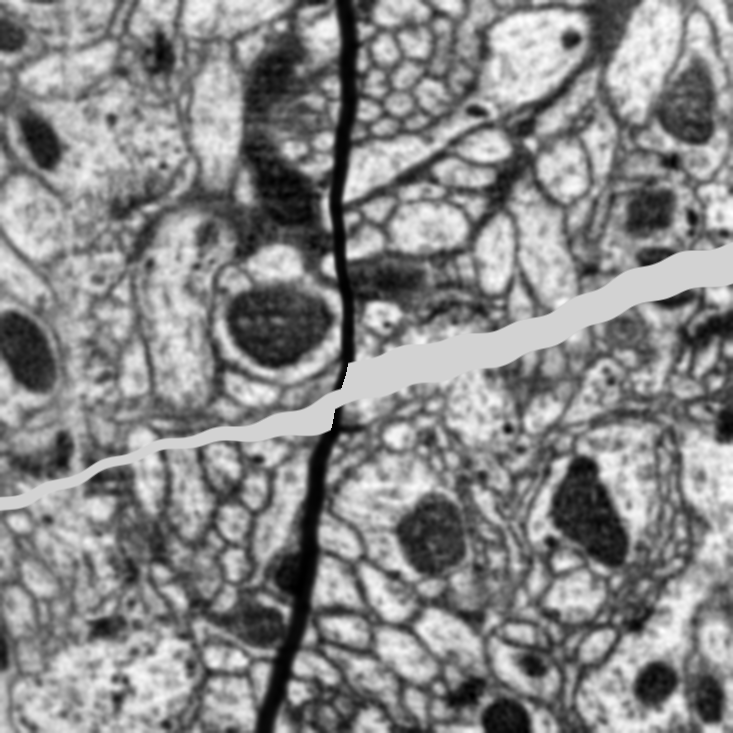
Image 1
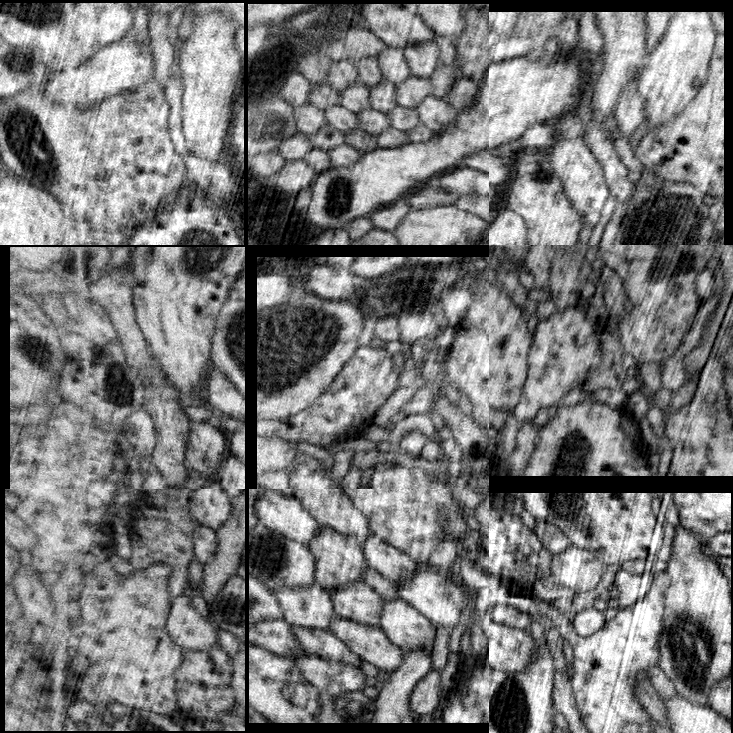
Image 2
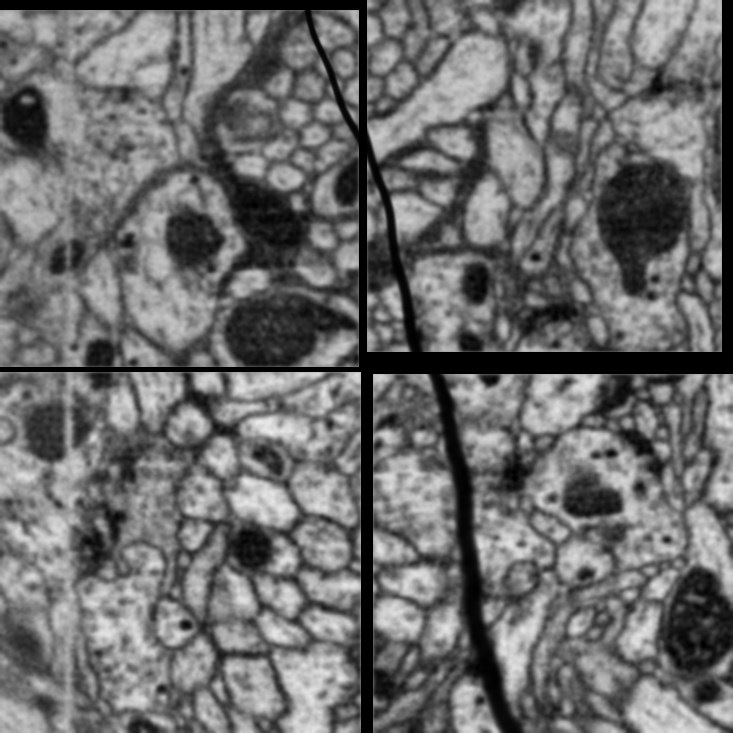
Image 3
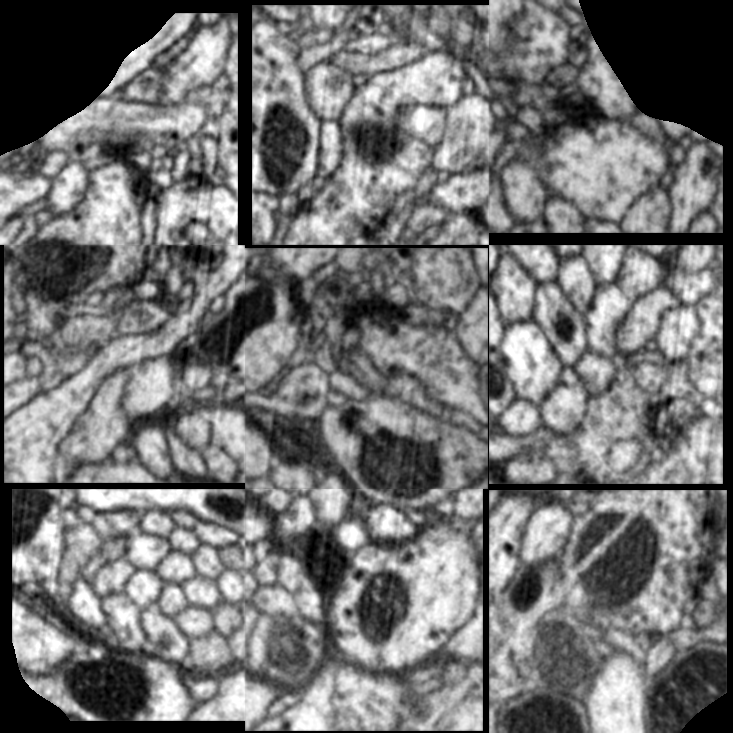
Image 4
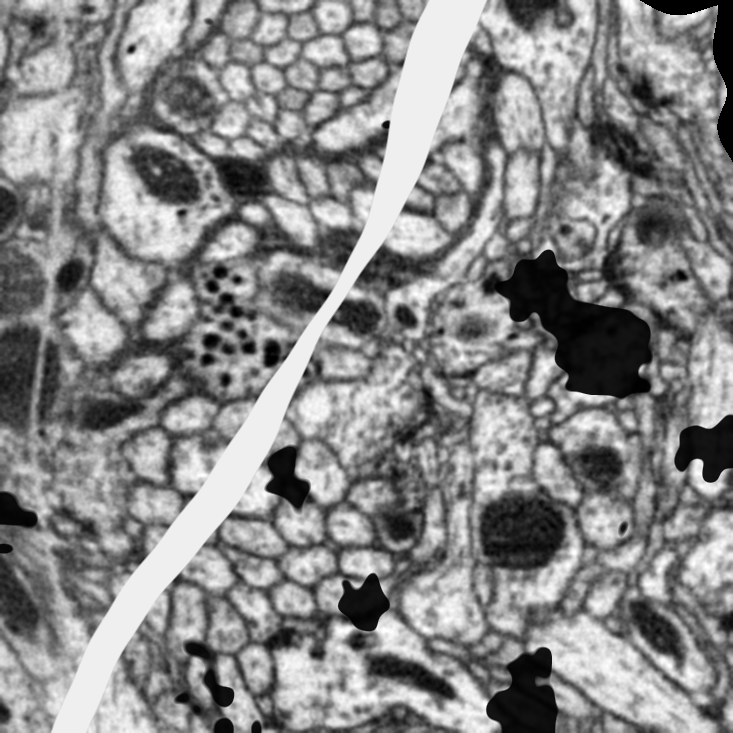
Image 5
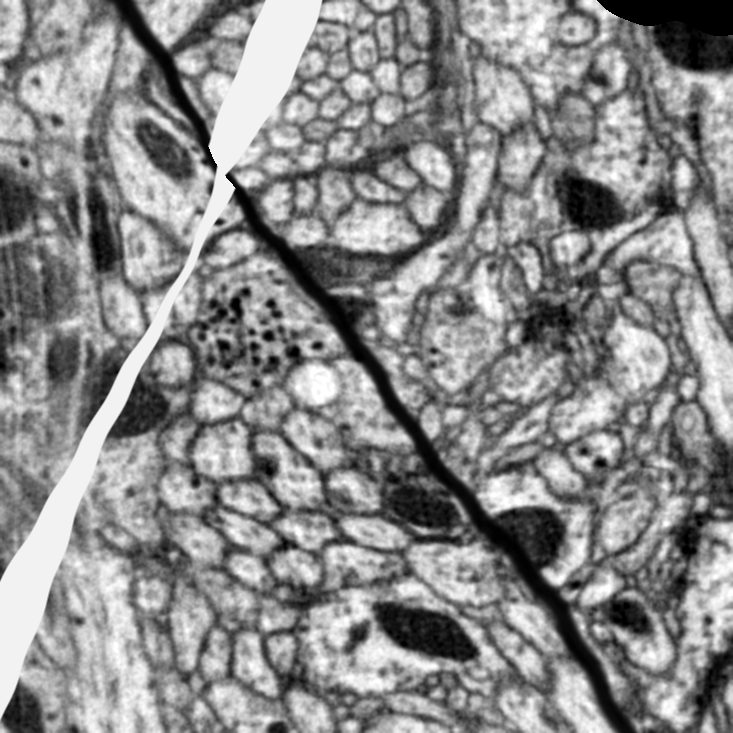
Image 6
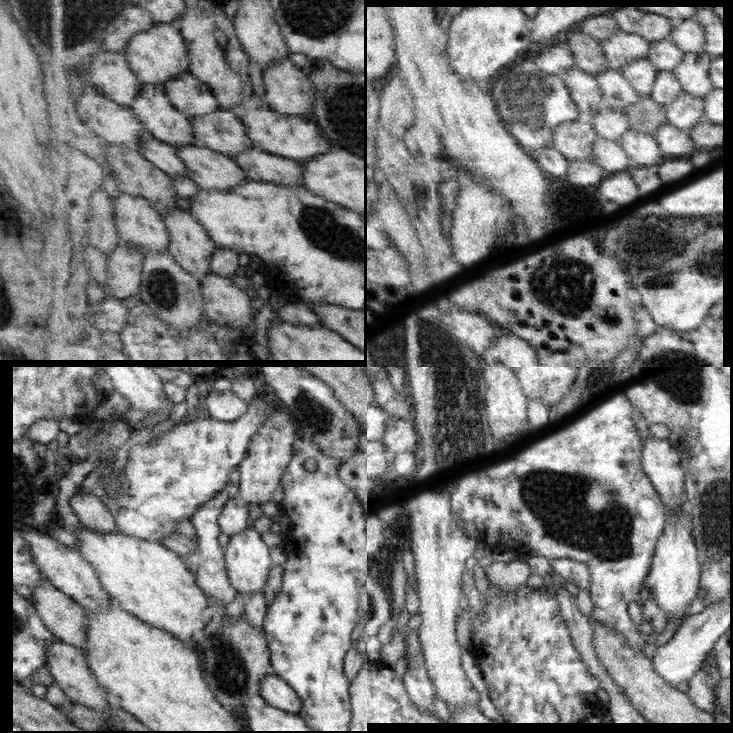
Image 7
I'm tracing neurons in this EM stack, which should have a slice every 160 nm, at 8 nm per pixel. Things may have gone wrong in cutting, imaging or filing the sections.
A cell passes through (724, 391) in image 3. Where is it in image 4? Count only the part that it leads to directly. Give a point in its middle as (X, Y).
(68, 184)

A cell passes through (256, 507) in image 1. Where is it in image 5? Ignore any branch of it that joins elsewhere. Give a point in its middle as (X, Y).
(193, 415)

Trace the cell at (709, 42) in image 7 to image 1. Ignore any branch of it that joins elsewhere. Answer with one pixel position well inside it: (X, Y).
(417, 42)

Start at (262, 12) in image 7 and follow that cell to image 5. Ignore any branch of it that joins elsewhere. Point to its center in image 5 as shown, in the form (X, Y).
(316, 469)

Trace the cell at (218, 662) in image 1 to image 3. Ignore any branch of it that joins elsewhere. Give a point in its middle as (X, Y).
(176, 627)

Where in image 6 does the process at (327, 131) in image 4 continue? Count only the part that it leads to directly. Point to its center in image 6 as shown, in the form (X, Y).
(566, 481)

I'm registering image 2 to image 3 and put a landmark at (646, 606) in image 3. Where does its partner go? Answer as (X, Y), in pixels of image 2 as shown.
(641, 597)

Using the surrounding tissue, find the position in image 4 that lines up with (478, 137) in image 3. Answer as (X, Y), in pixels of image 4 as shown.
(124, 426)

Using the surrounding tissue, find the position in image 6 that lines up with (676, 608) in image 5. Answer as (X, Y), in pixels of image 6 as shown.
(671, 624)

